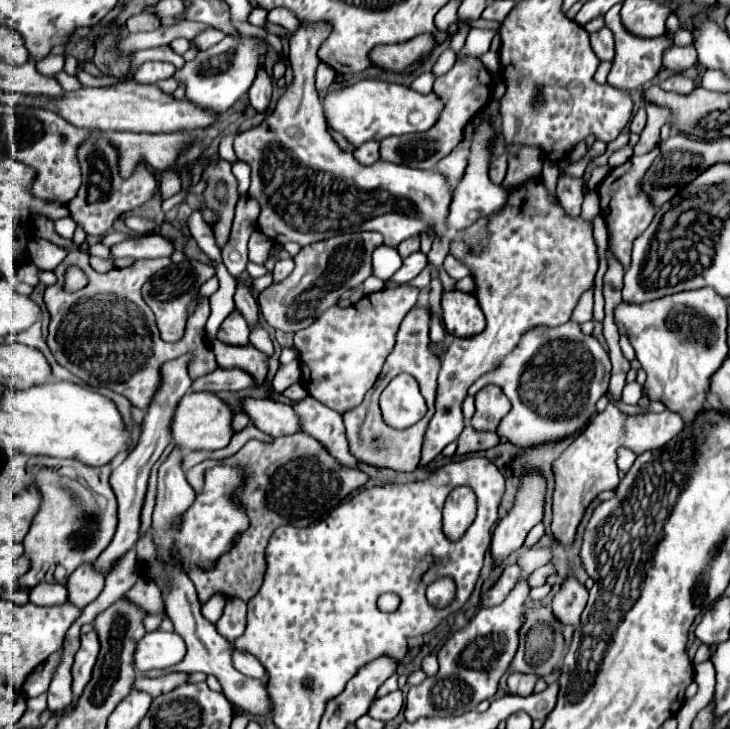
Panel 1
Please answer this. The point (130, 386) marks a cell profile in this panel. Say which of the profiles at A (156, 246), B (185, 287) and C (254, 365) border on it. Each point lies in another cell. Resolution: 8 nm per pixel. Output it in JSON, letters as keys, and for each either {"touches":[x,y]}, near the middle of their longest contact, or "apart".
{"A":{"touches":[152,258]},"B":{"touches":[153,312]},"C":{"touches":[213,354]}}

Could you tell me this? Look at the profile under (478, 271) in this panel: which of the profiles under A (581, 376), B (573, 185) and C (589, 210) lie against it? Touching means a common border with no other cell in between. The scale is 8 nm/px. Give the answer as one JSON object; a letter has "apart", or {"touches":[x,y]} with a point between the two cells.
{"A":{"touches":[515,348]},"B":{"touches":[564,211]},"C":{"touches":[586,219]}}

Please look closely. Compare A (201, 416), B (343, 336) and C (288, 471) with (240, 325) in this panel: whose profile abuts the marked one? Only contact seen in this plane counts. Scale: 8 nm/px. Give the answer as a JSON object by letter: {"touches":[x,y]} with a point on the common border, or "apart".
{"A":"apart","B":"apart","C":"apart"}

